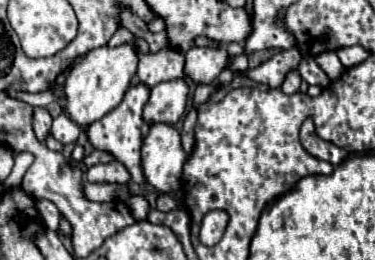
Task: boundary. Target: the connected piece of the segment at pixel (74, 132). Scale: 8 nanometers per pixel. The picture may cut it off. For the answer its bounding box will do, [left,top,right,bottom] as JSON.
[51,114,79,144]

